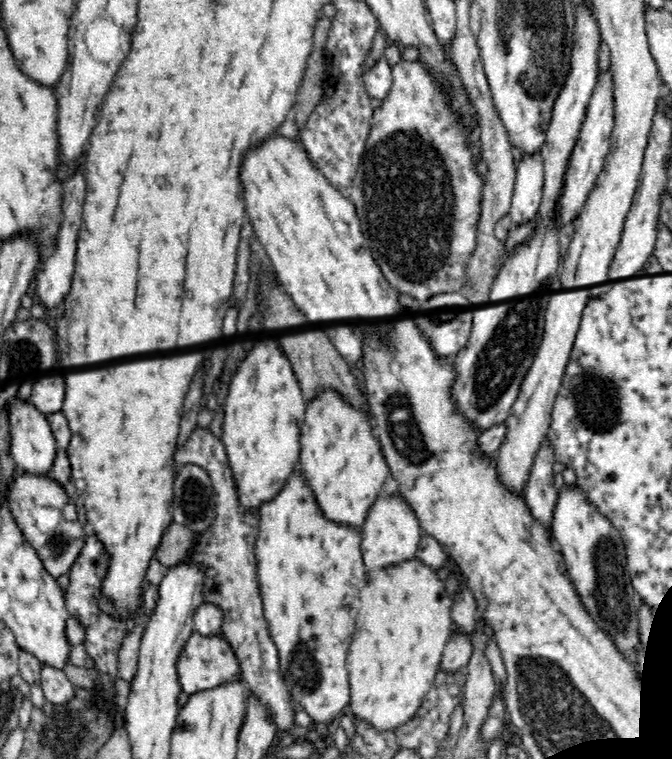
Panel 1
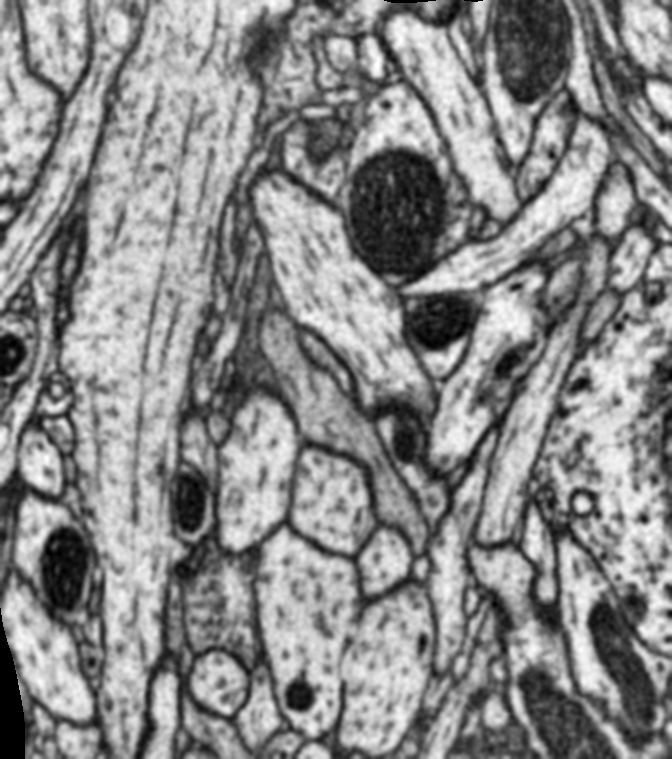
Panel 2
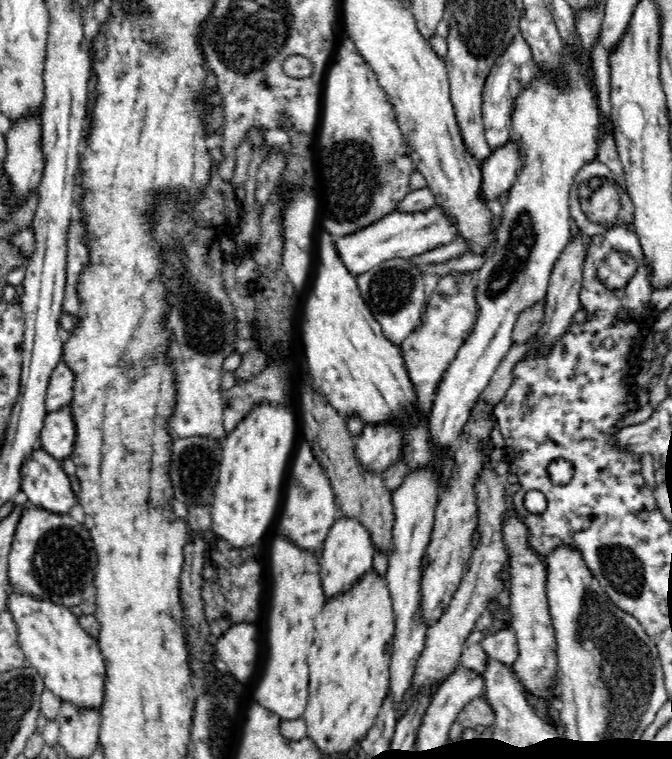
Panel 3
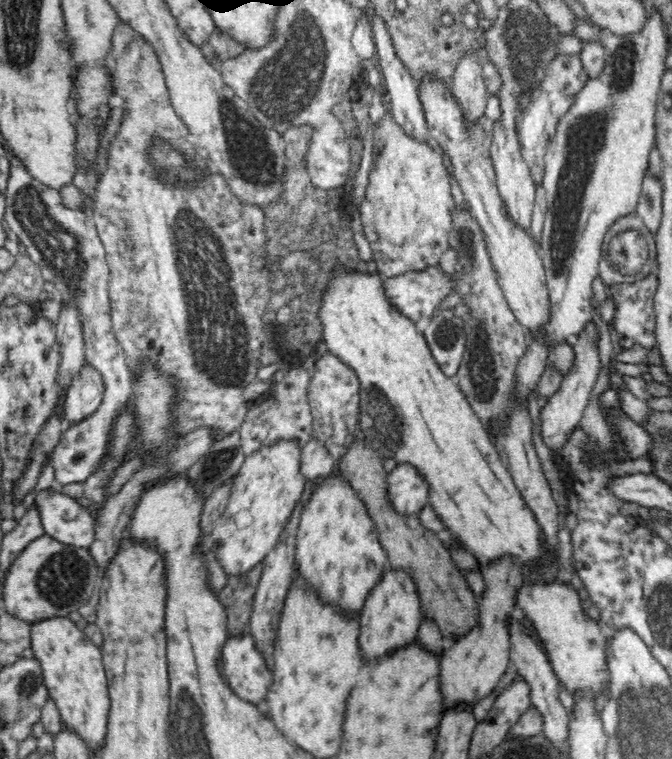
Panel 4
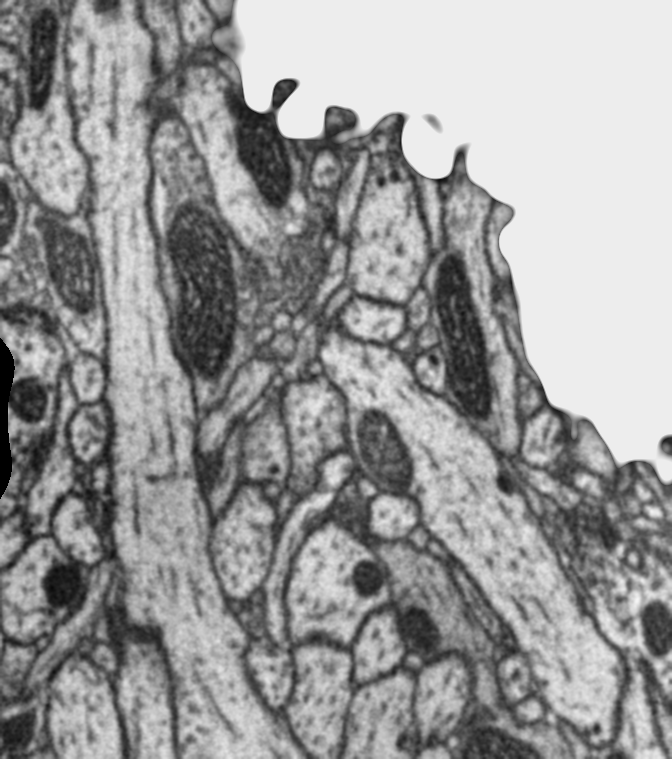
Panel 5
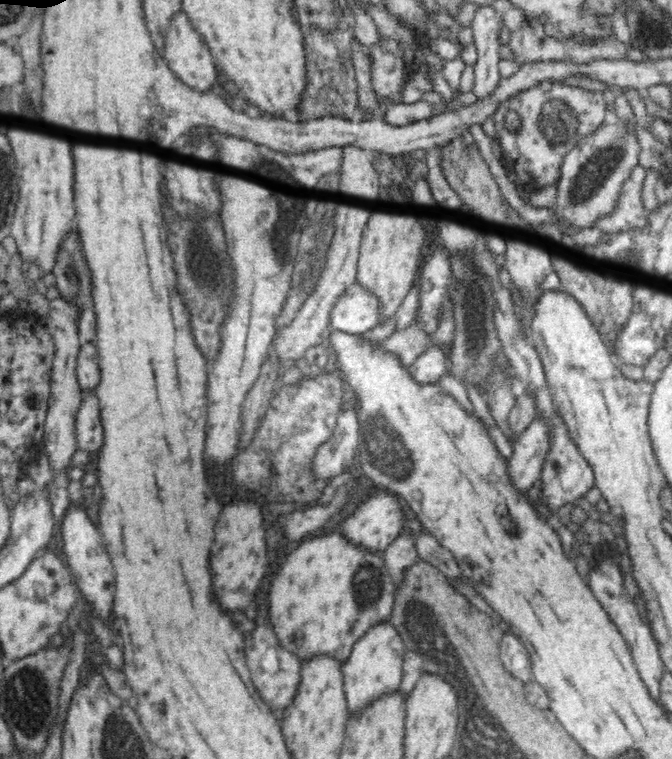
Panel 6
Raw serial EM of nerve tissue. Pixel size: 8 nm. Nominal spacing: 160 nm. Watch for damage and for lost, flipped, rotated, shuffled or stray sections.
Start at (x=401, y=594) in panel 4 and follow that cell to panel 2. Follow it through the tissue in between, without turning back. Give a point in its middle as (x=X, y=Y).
(x=386, y=561)

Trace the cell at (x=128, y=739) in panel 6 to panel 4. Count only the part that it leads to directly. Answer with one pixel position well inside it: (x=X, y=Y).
(x=73, y=664)

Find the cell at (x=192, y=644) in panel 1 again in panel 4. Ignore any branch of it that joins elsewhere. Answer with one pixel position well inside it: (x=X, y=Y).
(x=240, y=664)

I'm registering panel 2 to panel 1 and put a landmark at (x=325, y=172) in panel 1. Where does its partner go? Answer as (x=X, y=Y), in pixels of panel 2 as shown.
(x=312, y=161)

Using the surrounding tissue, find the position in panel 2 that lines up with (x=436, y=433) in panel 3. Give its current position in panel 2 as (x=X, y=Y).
(x=476, y=463)

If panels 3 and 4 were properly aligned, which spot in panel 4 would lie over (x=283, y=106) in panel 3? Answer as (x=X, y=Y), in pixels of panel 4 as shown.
(x=312, y=145)

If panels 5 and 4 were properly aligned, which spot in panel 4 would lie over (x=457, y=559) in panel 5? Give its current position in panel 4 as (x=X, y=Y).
(x=461, y=557)

